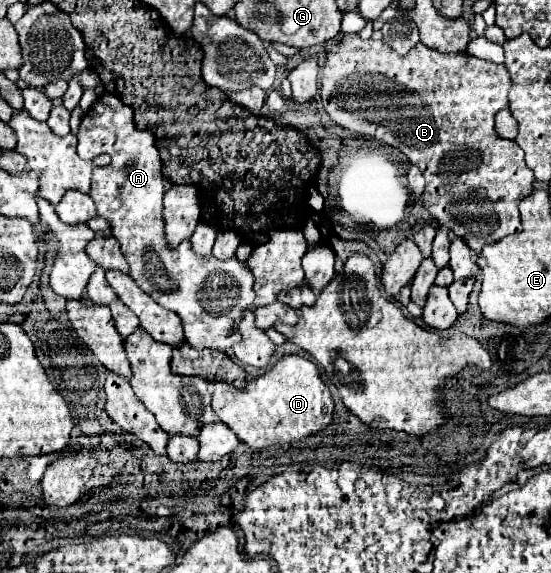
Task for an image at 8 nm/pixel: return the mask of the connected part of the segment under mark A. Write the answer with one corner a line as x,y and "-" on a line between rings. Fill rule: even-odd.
101,94
99,100
85,112
79,126
77,154
93,158
109,154
111,164
93,170
89,196
97,206
97,216
105,218
111,234
121,244
121,252
129,264
129,276
145,290
157,304
179,314
185,330
185,340
201,348
231,350
239,340
237,322
241,312
255,300
253,274
237,258
217,260
199,258
191,250
191,242
181,242
177,248
163,242
163,192
165,178
161,172
161,158
155,148
155,136
147,130
137,130
133,110
113,94

